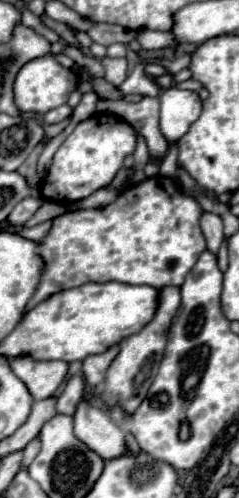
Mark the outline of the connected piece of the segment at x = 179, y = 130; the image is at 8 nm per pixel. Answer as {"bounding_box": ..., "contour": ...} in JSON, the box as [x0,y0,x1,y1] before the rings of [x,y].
{"bounding_box":[161,84,201,142],"contour":[[[177,84],[161,94],[161,132],[169,142],[177,142],[199,118],[201,98],[193,90],[183,90]]]}

